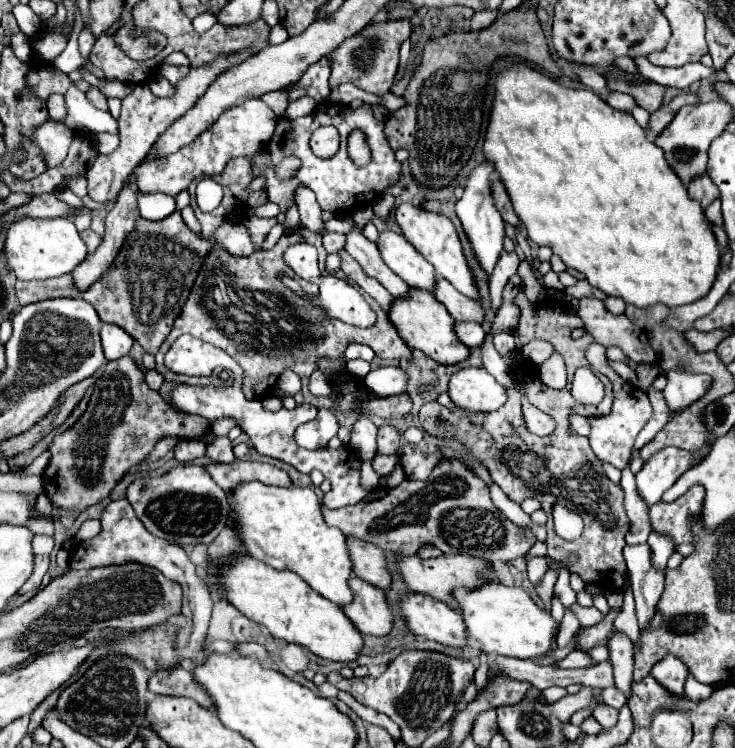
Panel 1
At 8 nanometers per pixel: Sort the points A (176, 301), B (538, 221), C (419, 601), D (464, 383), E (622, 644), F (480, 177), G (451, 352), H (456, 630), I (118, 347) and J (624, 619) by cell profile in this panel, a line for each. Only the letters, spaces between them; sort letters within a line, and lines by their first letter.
A
B
C H
D
E
F
G
I
J

